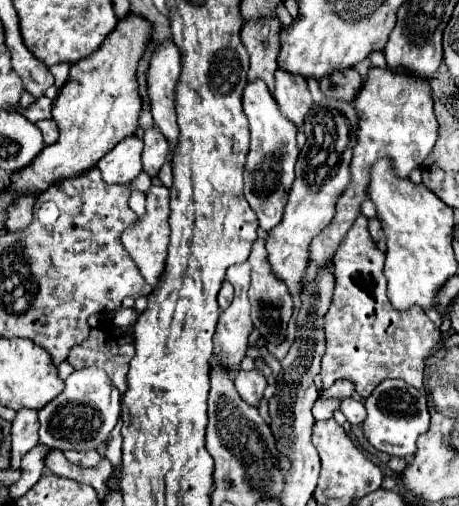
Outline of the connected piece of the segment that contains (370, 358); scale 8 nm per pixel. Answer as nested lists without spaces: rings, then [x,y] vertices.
[[[360,215],[354,221],[354,225],[348,229],[348,233],[344,235],[338,247],[338,253],[334,255],[334,269],[336,269],[336,289],[334,289],[332,305],[326,317],[326,355],[322,359],[322,371],[320,371],[324,389],[332,387],[334,381],[338,379],[352,379],[356,381],[356,391],[360,393],[360,397],[368,397],[374,391],[374,387],[388,377],[404,379],[408,385],[416,389],[424,389],[424,361],[440,345],[442,335],[420,307],[413,306],[406,311],[398,311],[388,301],[386,281],[384,281],[384,271],[382,271],[384,253],[376,249],[368,233],[366,217]]]

